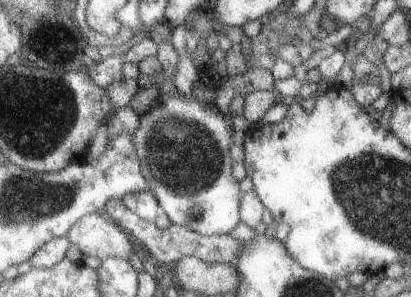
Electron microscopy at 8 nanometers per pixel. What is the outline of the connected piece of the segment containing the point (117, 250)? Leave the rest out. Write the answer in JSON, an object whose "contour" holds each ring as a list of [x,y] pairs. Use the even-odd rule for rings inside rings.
{"contour":[[[104,212],[84,215],[80,221],[74,223],[74,227],[70,228],[67,236],[71,243],[77,245],[82,254],[97,257],[100,260],[110,256],[122,257],[127,260],[132,259],[134,255],[140,256],[137,250],[138,248],[134,245],[130,233],[124,231],[117,222],[108,217]]]}

